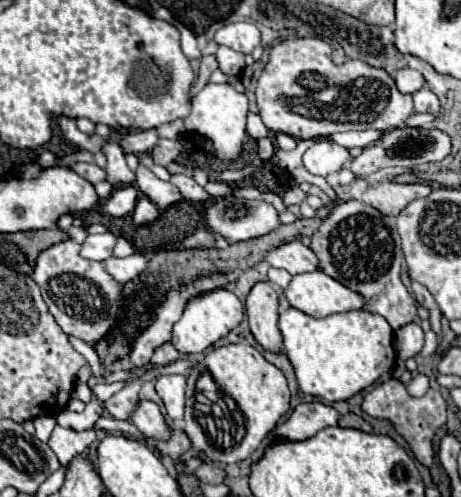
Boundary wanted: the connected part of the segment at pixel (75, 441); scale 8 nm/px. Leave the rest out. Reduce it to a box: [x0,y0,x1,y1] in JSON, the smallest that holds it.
[48,426,96,468]

